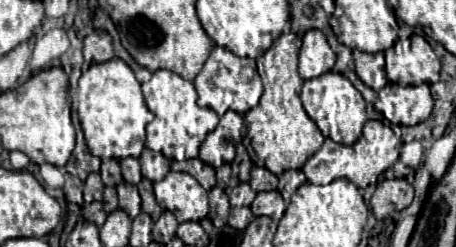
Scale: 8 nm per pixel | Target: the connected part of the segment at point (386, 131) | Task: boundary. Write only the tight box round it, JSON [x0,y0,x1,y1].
[302,121,402,189]

